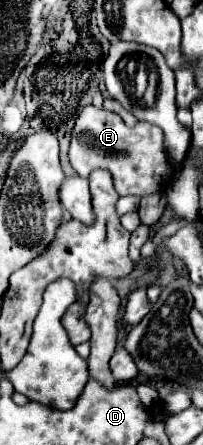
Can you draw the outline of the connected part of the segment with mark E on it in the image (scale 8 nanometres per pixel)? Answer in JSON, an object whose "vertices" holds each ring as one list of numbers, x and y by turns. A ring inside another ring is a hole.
{"vertices":[[93,104,85,106,75,120,69,162,83,178,87,178,95,168,109,170,119,196,151,196,173,178,173,166,167,158,165,134,159,126,147,120,139,120,133,128,129,128,119,114,97,108]]}

